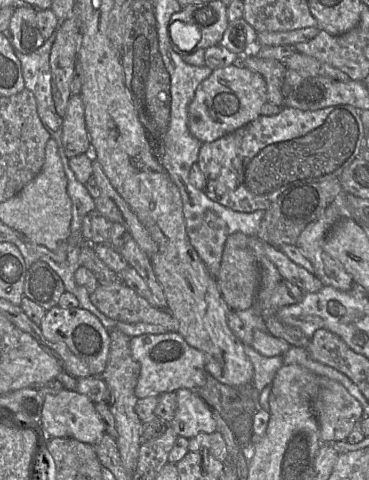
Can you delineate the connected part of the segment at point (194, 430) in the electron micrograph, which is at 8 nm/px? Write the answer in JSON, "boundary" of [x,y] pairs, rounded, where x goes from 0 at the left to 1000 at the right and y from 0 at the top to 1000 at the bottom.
{"boundary":[[[485,810],[477,817],[480,850],[458,881],[488,910],[507,915],[588,898],[588,881],[569,848],[531,813]]]}

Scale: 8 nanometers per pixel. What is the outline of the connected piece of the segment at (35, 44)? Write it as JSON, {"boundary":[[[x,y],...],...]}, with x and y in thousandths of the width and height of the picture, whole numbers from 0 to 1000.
{"boundary":[[[46,15],[27,40],[19,73],[35,100],[65,113],[95,106],[122,88],[100,50],[98,25],[89,17]]]}

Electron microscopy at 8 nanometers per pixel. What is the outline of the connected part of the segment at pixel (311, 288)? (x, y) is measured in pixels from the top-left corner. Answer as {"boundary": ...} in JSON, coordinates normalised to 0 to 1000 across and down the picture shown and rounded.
{"boundary":[[[713,504],[721,533],[748,554],[764,581],[805,594],[824,610],[854,610],[873,602],[873,588],[827,558],[783,540],[756,517]]]}

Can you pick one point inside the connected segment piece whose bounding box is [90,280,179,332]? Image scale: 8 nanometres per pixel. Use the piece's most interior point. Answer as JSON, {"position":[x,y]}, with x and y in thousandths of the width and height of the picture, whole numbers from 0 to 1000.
{"position":[317,627]}

